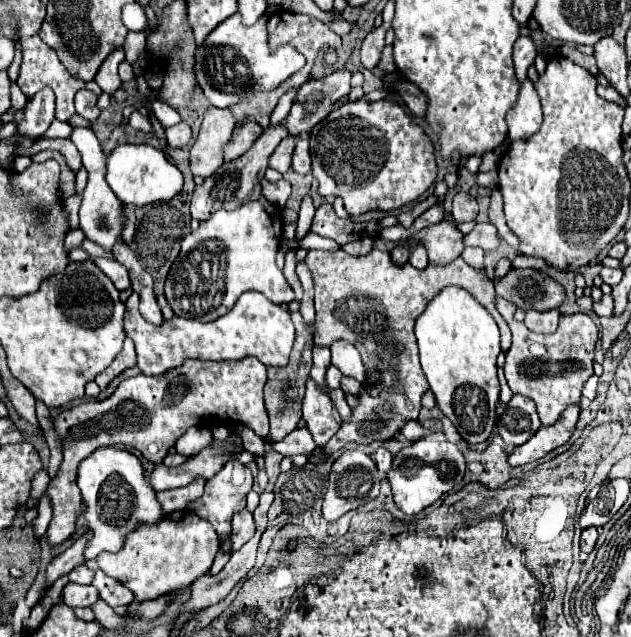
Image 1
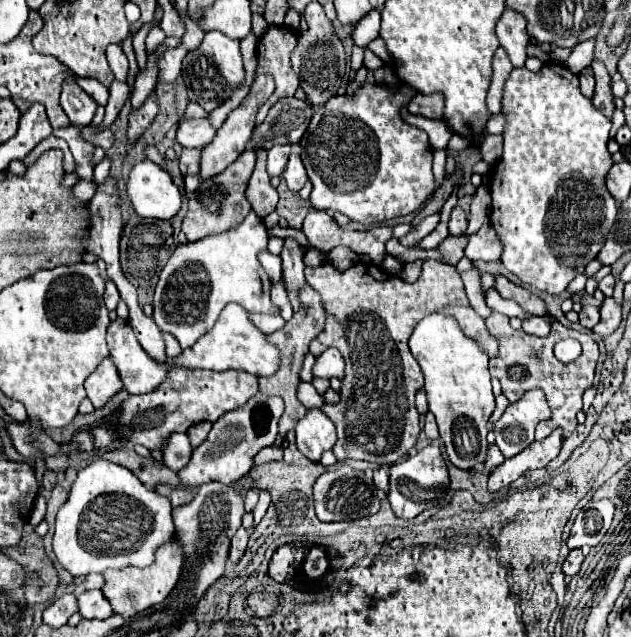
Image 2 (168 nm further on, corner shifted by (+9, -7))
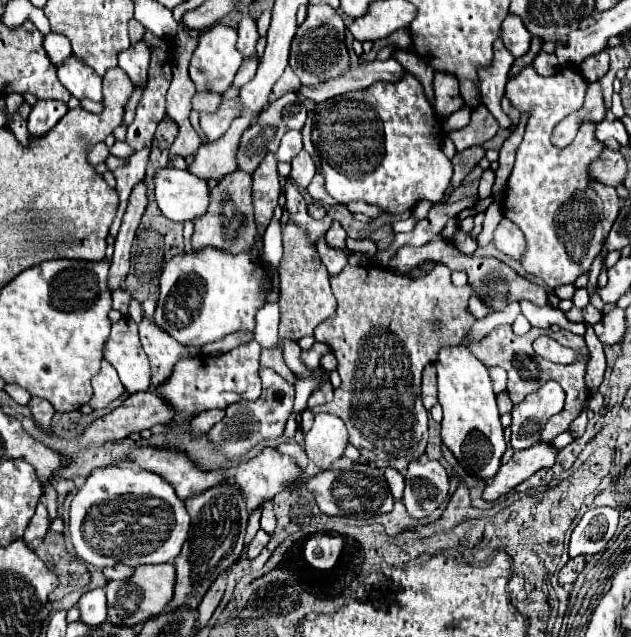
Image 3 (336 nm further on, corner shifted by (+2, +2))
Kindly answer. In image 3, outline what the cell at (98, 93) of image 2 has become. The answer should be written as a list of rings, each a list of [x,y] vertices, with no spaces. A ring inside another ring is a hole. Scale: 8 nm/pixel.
[[[49,33],[44,37],[44,48],[50,61],[59,66],[72,55],[70,41],[64,35]]]

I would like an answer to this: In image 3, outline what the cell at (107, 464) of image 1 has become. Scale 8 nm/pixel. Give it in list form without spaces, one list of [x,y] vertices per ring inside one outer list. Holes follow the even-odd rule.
[[[96,468],[70,504],[70,538],[76,556],[96,568],[174,562],[188,536],[188,528],[190,516],[174,488],[144,468]]]

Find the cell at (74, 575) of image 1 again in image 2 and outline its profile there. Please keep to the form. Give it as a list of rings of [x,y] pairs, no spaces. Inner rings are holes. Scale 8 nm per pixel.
[[[91,573],[91,575],[83,577],[83,579],[79,579],[79,577],[75,579],[77,589],[101,589],[101,585],[103,585],[103,577],[97,575],[97,573]]]

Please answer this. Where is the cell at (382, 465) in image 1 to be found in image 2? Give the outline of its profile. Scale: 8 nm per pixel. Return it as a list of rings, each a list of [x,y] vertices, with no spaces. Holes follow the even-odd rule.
[[[379,467],[379,469],[375,469],[375,473],[373,473],[373,481],[375,481],[375,487],[377,487],[377,489],[387,491],[387,489],[389,489],[389,471],[387,471],[387,467]]]

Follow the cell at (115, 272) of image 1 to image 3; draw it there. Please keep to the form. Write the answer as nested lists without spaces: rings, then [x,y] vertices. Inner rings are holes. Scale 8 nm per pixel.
[[[116,290],[116,294],[112,294],[112,308],[122,312],[122,316],[128,316],[128,304],[130,304],[130,294],[124,290]]]

